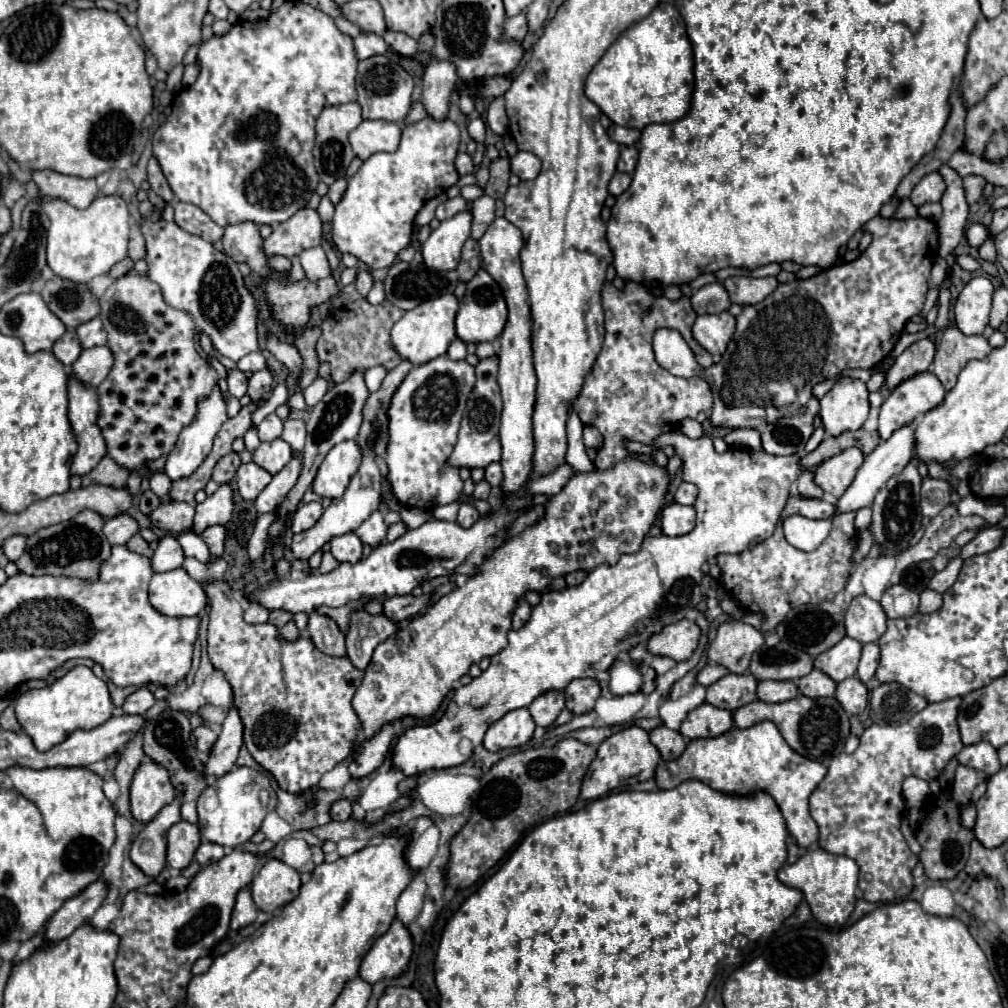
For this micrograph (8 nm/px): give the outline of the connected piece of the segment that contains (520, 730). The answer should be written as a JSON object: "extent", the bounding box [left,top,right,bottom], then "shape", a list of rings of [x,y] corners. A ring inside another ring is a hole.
{"extent":[483,708,535,752],"shape":[[[527,708],[511,710],[501,720],[489,726],[483,746],[489,752],[499,752],[505,748],[519,748],[533,738],[535,722]]]}

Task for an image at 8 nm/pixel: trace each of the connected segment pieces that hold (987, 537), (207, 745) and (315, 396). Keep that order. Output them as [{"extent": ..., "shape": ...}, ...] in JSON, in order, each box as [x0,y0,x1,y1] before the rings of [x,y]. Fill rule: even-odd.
[{"extent":[961,526,1005,560],"shape":[[[991,526],[991,528],[985,528],[981,530],[969,544],[965,544],[961,548],[961,558],[967,560],[971,556],[977,556],[977,554],[987,554],[991,550],[995,550],[999,544],[1001,544],[1001,538],[1005,536],[1005,530],[1003,528],[997,528],[997,526]]]},{"extent":[193,726,217,754],"shape":[[[199,726],[197,730],[193,730],[193,734],[195,734],[195,744],[197,744],[197,748],[203,752],[203,754],[209,754],[211,752],[211,748],[213,748],[213,744],[217,742],[217,734],[209,728],[209,726]]]},{"extent":[303,376,327,408],"shape":[[[317,376],[317,378],[311,382],[311,386],[303,392],[307,406],[313,408],[317,402],[321,402],[321,398],[325,396],[325,392],[327,392],[327,380],[321,378],[321,376]]]}]

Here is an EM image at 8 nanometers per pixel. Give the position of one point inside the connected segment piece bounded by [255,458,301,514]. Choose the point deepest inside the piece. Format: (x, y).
(275, 492)

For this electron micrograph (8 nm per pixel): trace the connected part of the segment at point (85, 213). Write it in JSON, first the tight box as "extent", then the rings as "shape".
{"extent":[43,196,129,284],"shape":[[[99,196],[85,210],[77,210],[65,200],[49,200],[43,204],[51,226],[47,232],[46,258],[49,268],[65,280],[87,284],[95,276],[105,276],[127,256],[129,212],[119,196]]]}

